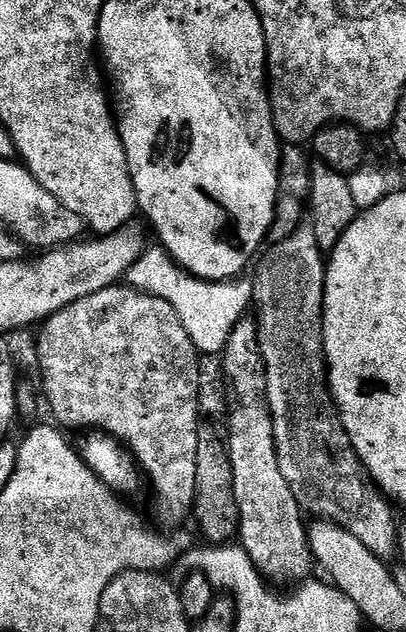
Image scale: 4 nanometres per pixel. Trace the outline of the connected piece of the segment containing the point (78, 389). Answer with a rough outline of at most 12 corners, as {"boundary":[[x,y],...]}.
{"boundary":[[130,285],[38,328],[60,428],[111,435],[195,509],[199,350]]}

